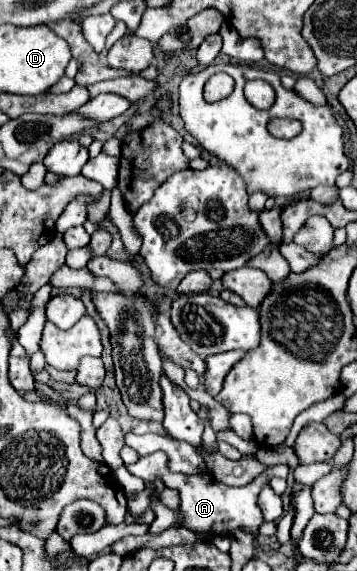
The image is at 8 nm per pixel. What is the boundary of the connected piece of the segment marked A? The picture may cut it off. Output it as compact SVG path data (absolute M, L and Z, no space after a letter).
M154 452L150 456L142 456L136 464L128 466L128 472L132 476L142 478L148 484L156 484L160 480L164 488L174 488L180 494L180 516L184 516L184 524L194 530L194 532L204 532L204 534L232 534L234 530L244 530L248 534L258 534L258 528L266 522L264 516L258 510L258 494L264 487L266 480L273 477L286 479L289 474L289 466L277 464L266 470L248 486L242 488L232 488L222 482L218 482L210 472L198 472L198 474L180 474L180 472L170 472L168 470L168 456L164 452Z

